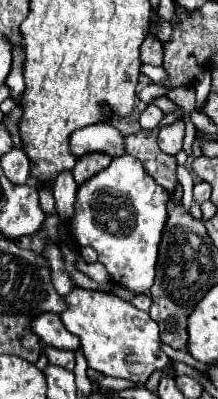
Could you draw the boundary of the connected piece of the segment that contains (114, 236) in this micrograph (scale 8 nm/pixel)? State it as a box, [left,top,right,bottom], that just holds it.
[70,156,168,294]

